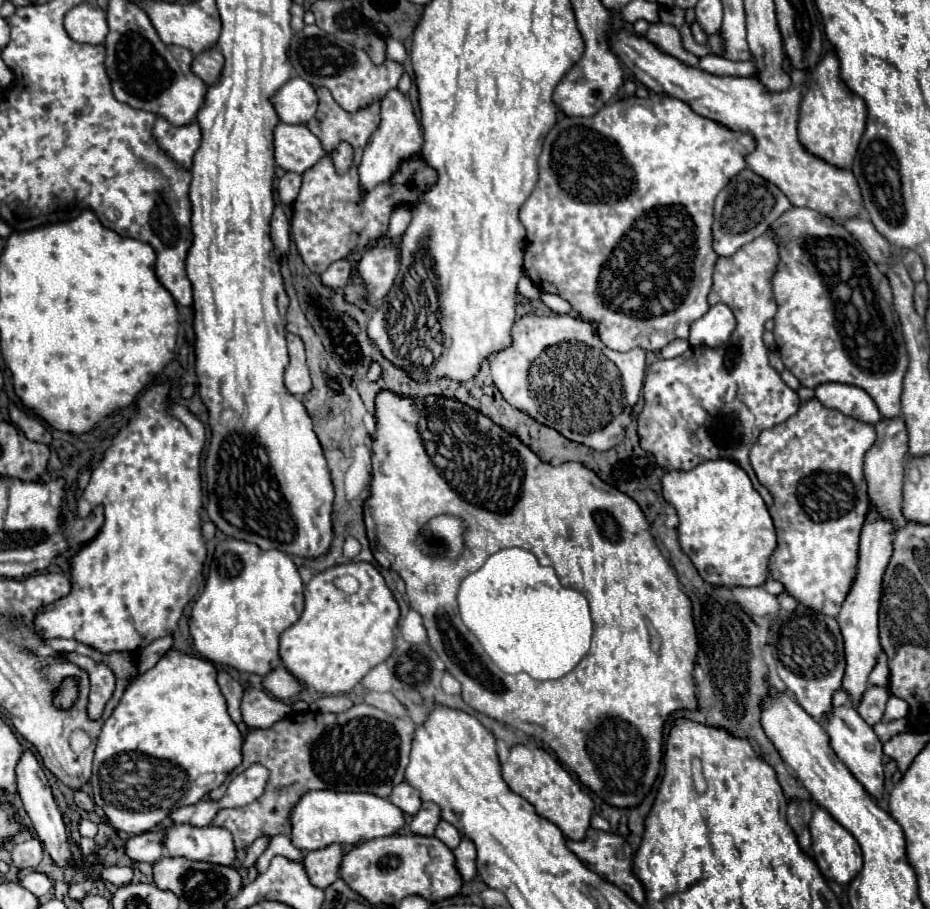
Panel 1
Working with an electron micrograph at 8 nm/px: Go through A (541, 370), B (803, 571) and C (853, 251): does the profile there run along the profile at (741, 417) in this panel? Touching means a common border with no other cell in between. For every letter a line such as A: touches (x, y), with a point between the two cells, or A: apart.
A: touches (642, 383)
B: touches (751, 464)
C: touches (773, 273)

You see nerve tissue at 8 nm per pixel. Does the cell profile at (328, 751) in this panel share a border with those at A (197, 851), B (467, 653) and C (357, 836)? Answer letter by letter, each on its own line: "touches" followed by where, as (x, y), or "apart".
A: touches (229, 831)
B: apart
C: touches (334, 790)

